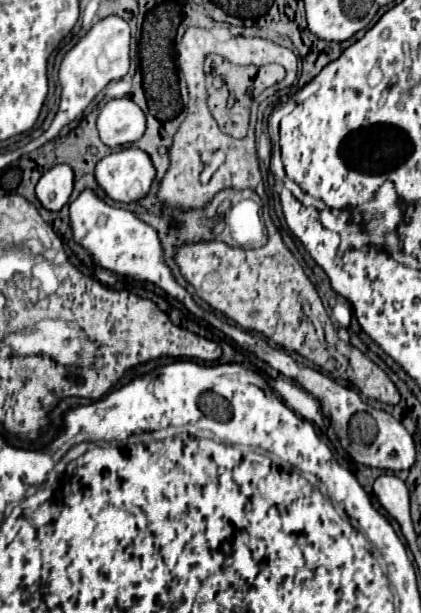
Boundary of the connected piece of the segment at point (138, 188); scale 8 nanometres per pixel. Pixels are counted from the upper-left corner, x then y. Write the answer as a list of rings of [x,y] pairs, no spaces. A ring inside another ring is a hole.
[[[124,148],[104,156],[94,170],[100,188],[116,202],[136,202],[146,196],[152,180],[154,166],[150,156],[138,148]]]

